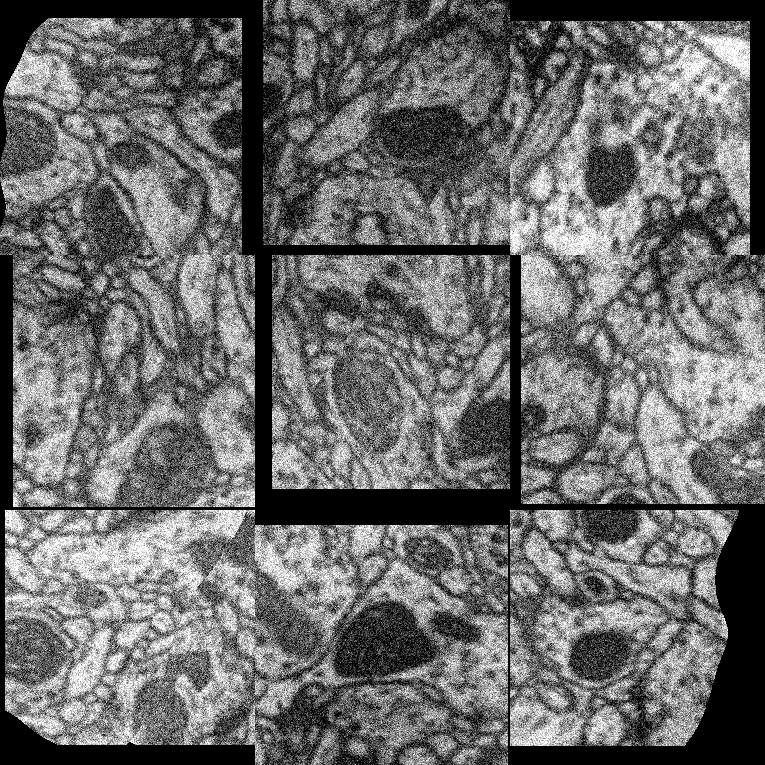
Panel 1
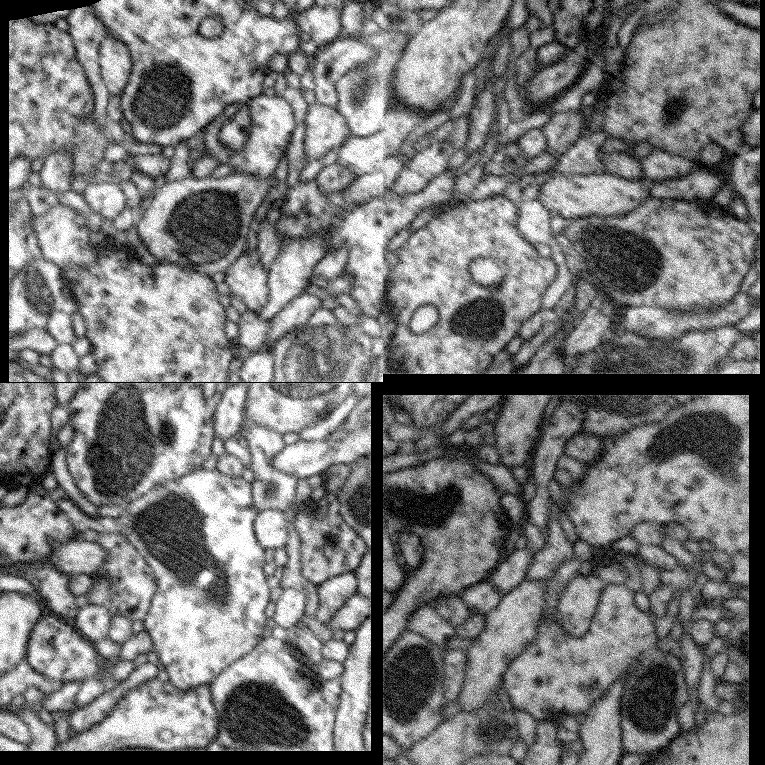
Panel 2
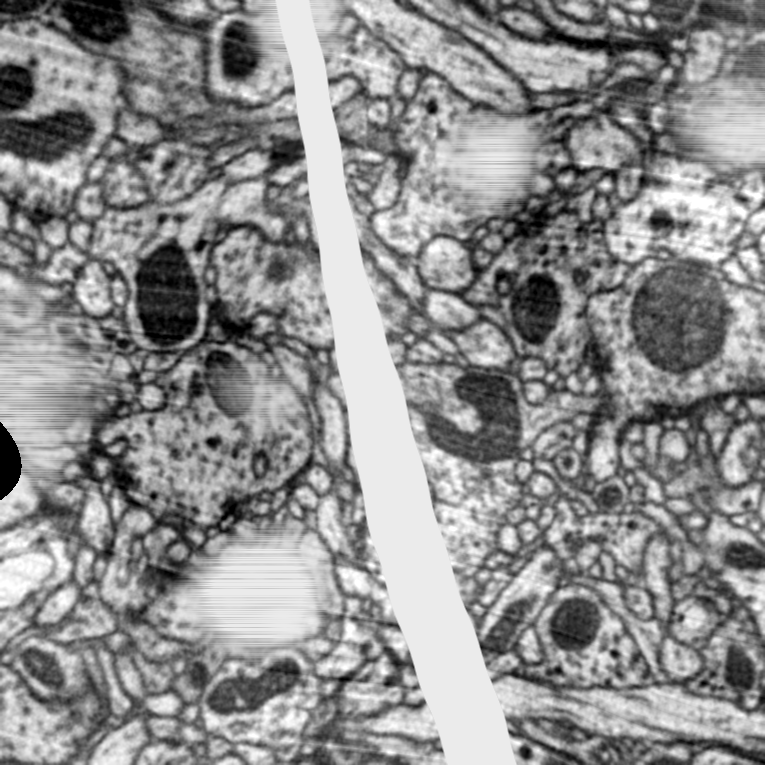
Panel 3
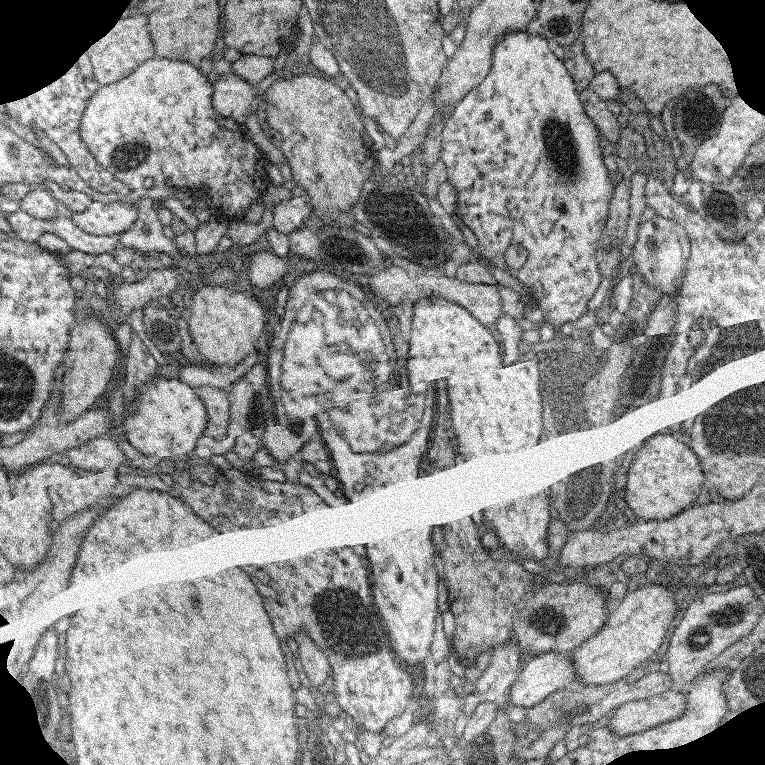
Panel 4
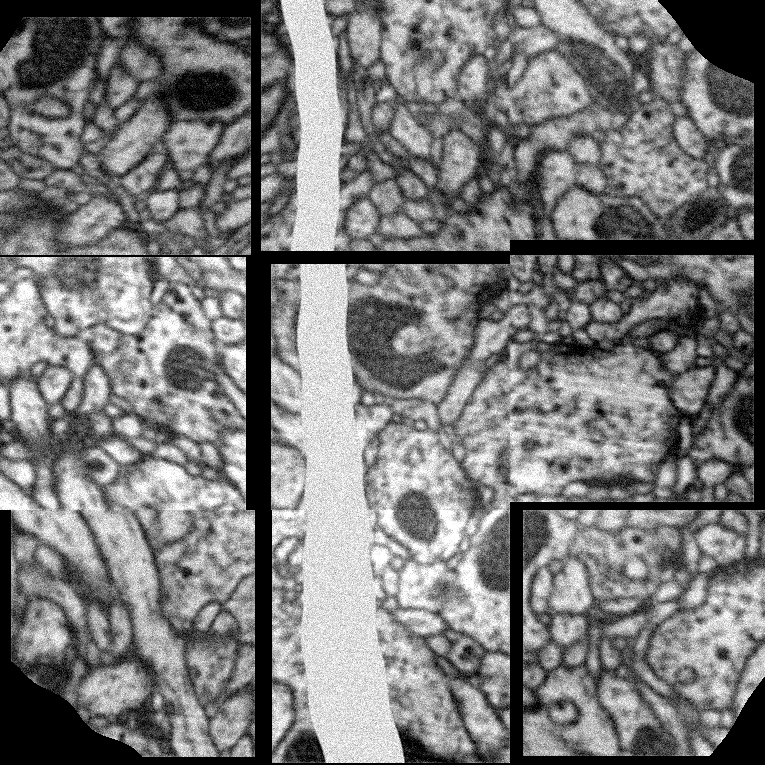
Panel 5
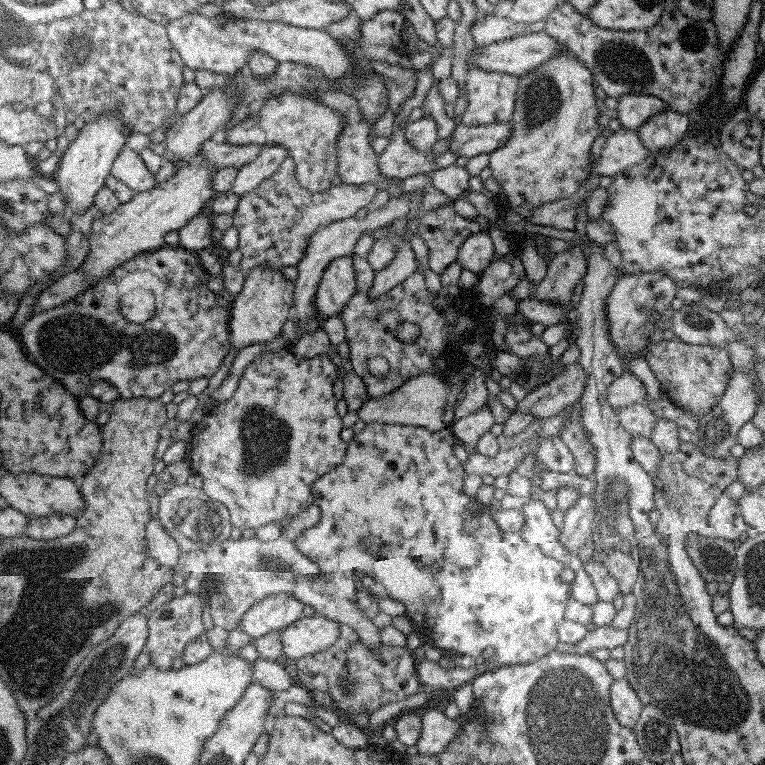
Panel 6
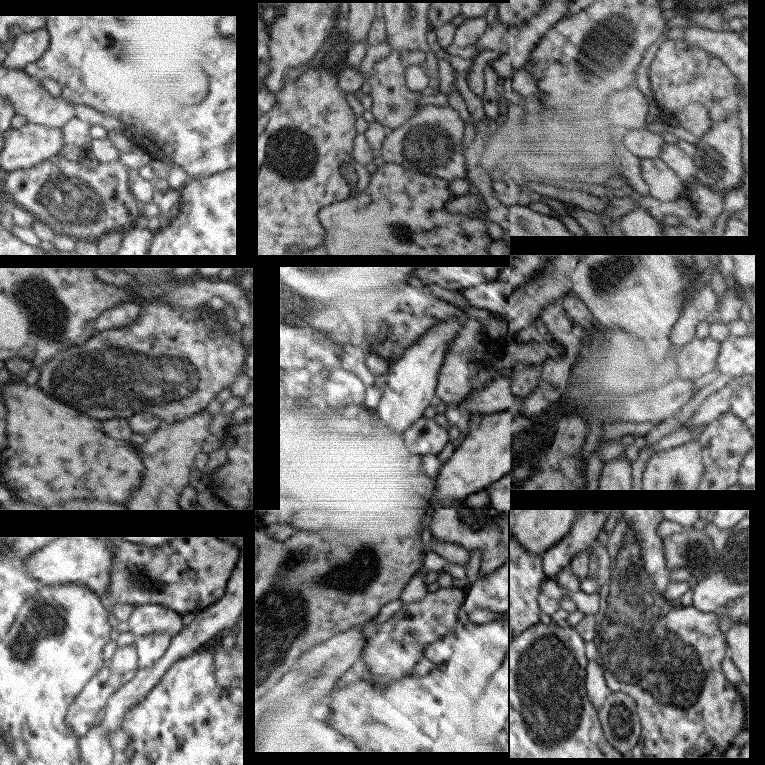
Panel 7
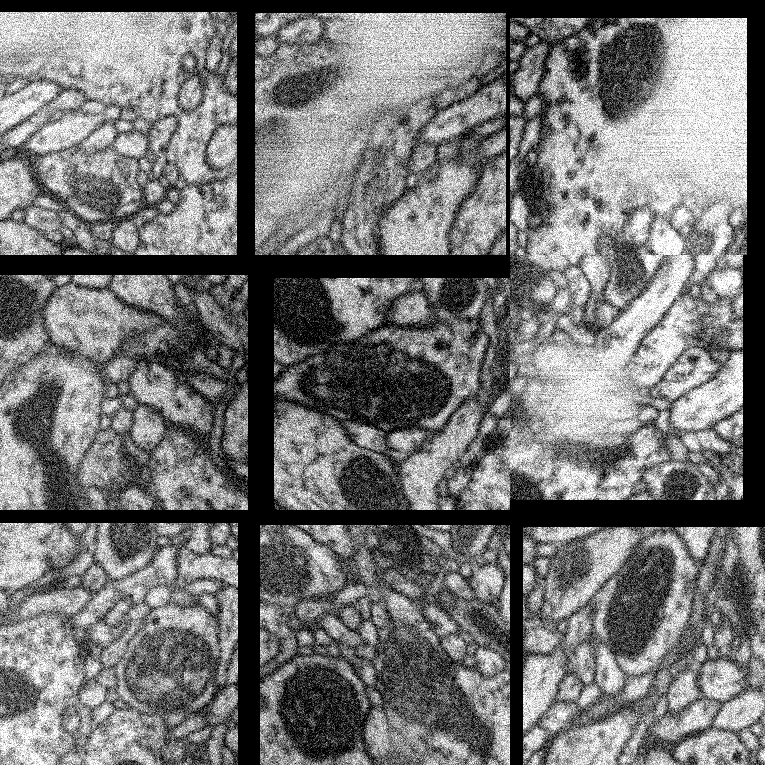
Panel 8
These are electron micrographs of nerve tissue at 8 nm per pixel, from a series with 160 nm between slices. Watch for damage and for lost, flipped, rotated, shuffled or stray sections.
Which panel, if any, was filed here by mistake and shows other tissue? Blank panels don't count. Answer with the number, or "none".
4

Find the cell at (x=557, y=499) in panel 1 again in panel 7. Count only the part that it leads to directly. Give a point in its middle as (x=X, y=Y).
(x=699, y=356)

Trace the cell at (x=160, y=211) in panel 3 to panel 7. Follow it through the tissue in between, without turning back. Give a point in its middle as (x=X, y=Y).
(x=493, y=542)

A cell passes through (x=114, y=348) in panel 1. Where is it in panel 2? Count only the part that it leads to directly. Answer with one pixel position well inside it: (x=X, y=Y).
(x=272, y=122)

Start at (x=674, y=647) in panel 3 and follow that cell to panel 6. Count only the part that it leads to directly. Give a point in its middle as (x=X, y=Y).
(x=661, y=133)

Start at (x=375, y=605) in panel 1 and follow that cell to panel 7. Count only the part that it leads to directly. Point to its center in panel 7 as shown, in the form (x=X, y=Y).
(x=53, y=650)

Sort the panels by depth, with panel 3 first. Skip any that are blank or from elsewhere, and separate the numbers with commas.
3, 5, 6, 7, 8, 2, 1

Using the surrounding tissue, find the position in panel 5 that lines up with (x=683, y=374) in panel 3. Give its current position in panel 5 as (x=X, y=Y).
(x=103, y=241)

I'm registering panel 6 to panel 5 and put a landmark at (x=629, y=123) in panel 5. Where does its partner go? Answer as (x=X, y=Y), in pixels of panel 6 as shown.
(x=701, y=445)

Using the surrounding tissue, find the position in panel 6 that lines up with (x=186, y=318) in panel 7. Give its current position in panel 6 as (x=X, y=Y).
(x=174, y=284)

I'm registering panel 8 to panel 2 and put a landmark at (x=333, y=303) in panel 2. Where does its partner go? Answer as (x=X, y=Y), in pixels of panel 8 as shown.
(x=158, y=733)

